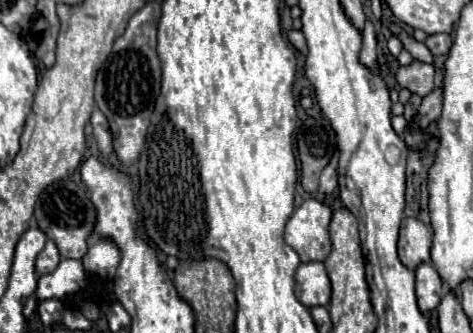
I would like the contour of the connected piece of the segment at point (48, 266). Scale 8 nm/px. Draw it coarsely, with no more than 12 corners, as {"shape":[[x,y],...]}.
{"shape":[[47,239],[35,261],[37,275],[55,271],[61,257]]}

